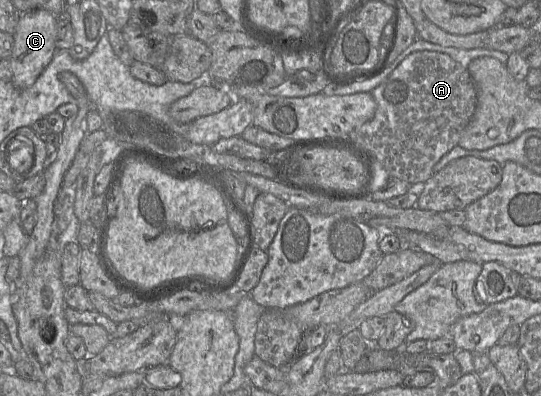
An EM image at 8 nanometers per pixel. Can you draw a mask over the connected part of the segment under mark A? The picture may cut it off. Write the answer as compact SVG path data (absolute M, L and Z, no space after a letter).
M429 50L408 55L371 91L371 95L377 104L374 117L355 128L349 138L367 153L372 162L380 162L391 178L400 179L410 185L425 183L432 177L434 165L458 145L461 133L473 117L477 106L477 89L468 69L447 54Z

